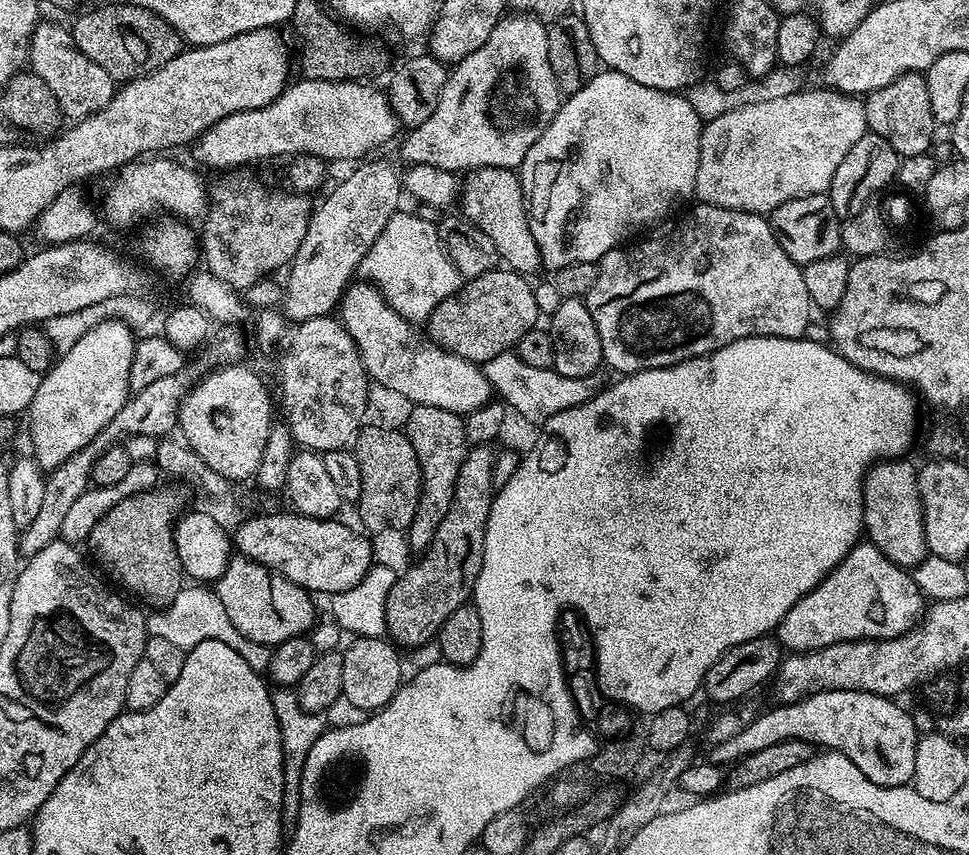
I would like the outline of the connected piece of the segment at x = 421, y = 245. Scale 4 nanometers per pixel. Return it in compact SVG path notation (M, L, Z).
M397 210L386 222L382 234L378 234L374 246L370 246L370 250L362 258L358 272L365 281L370 282L382 294L384 303L395 310L402 319L409 322L417 322L416 320L424 322L447 296L454 295L462 287L462 278L440 245L436 224L433 221L423 220L412 212L404 211Z

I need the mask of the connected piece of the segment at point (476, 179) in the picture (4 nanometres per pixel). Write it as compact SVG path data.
M478 168L469 171L463 177L462 187L458 192L459 204L463 219L478 226L482 234L490 234L490 238L496 244L497 257L503 263L505 260L508 263L505 265L511 271L521 274L541 271L540 251L534 242L534 234L530 234L528 205L524 202L520 177L513 169Z

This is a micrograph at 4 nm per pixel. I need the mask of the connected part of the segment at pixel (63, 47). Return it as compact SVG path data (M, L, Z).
M47 22L37 24L36 29L32 32L32 41L28 44L27 63L30 65L31 71L35 72L38 78L42 78L42 82L46 82L46 86L50 86L50 90L54 90L60 103L61 113L67 119L69 116L69 121L72 122L85 120L88 116L95 115L111 102L118 91L117 81L112 80L110 74L106 74L106 70L102 70L102 66L98 66L98 62L92 62L90 58L86 58L86 54L82 54L82 50L78 50L71 31L65 25L63 28L60 24L47 24Z

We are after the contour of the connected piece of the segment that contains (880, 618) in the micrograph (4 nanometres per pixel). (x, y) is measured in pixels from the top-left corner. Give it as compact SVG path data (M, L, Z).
M857 542L848 556L814 590L810 590L774 629L781 649L792 654L813 652L843 640L889 640L916 627L926 608L913 577L867 542Z

